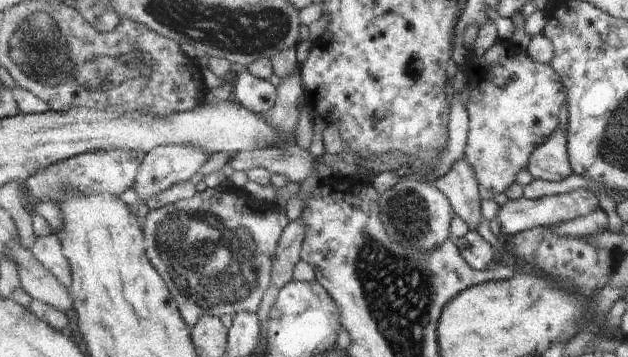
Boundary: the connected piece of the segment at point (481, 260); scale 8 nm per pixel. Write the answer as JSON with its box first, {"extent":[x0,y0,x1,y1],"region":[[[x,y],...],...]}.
{"extent":[454,230,495,271],"region":[[[469,230],[454,243],[459,247],[463,260],[478,271],[487,270],[495,262],[495,248],[479,234],[479,231]]]}

